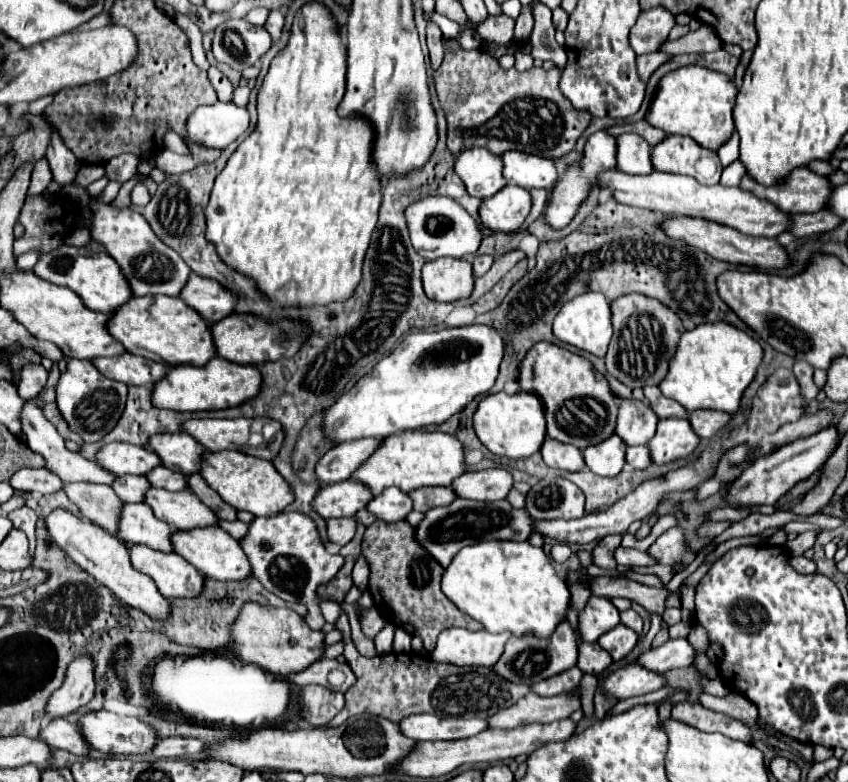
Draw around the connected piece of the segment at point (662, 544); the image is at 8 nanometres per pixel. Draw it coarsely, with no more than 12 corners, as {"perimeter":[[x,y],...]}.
{"perimeter":[[679,527],[667,529],[647,551],[661,565],[689,565]]}

